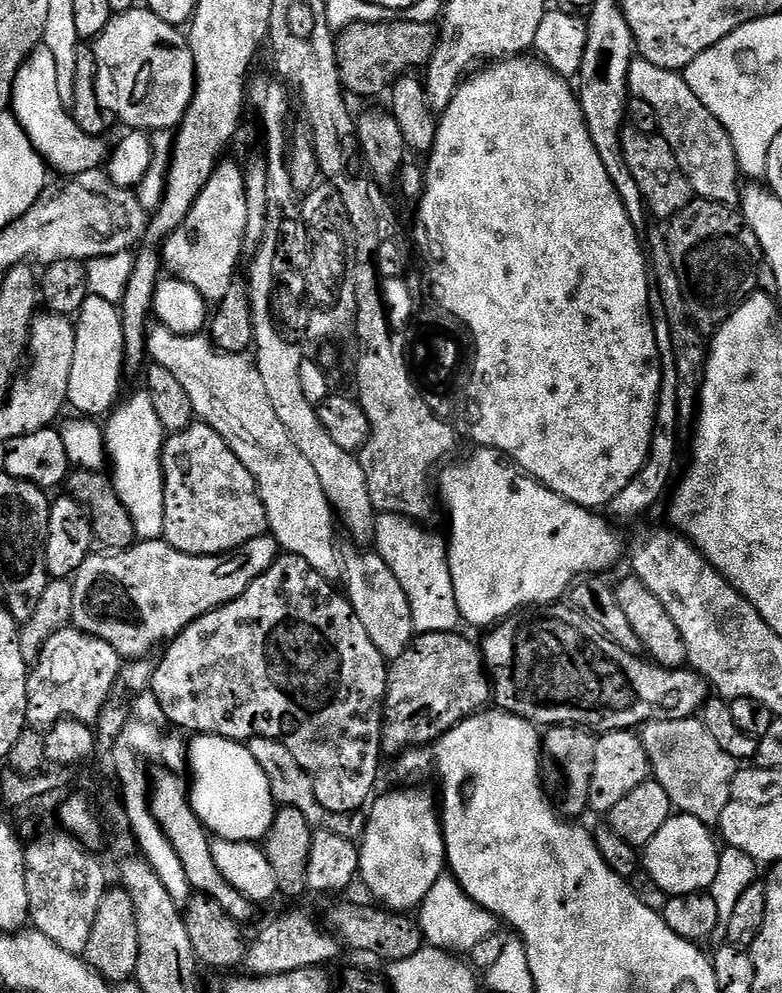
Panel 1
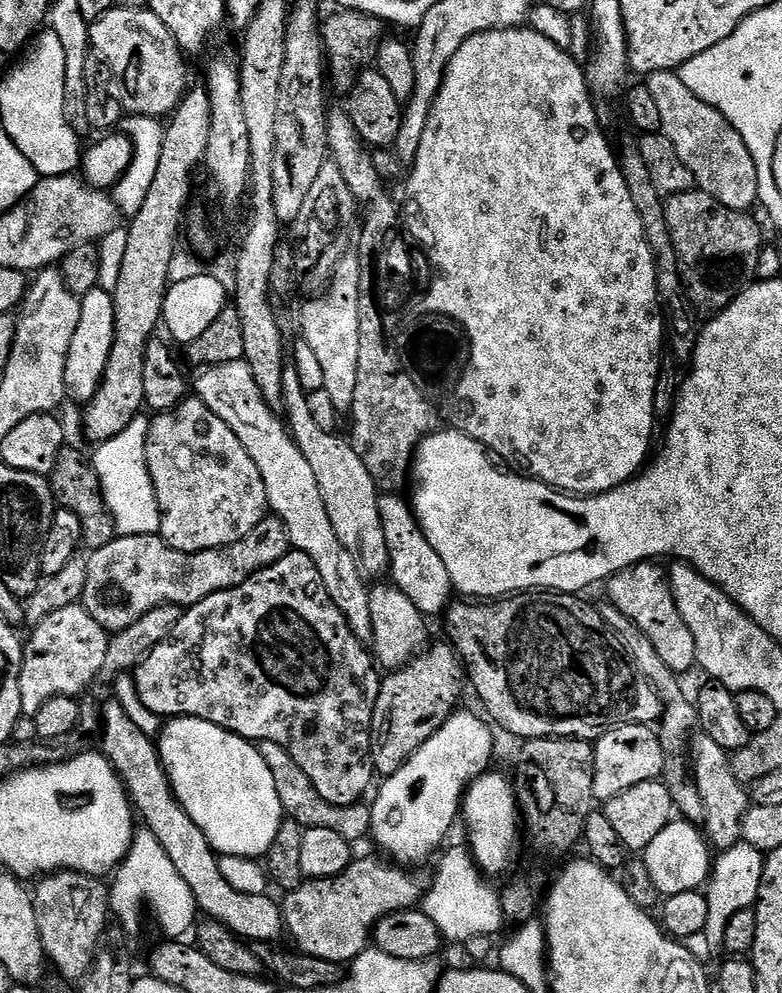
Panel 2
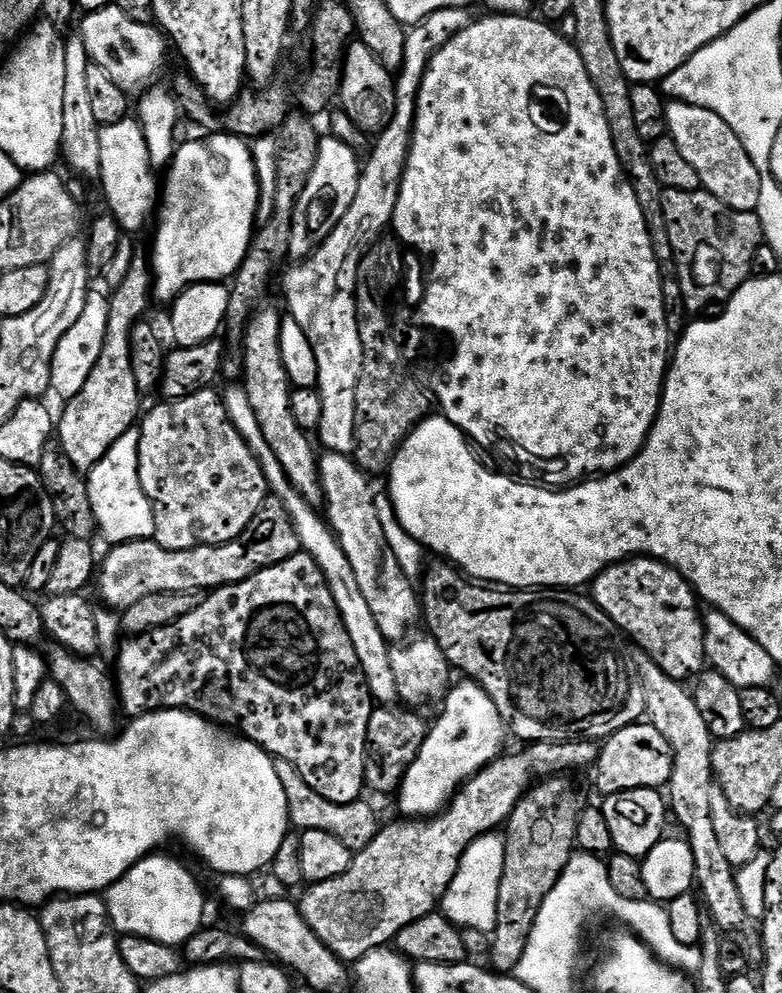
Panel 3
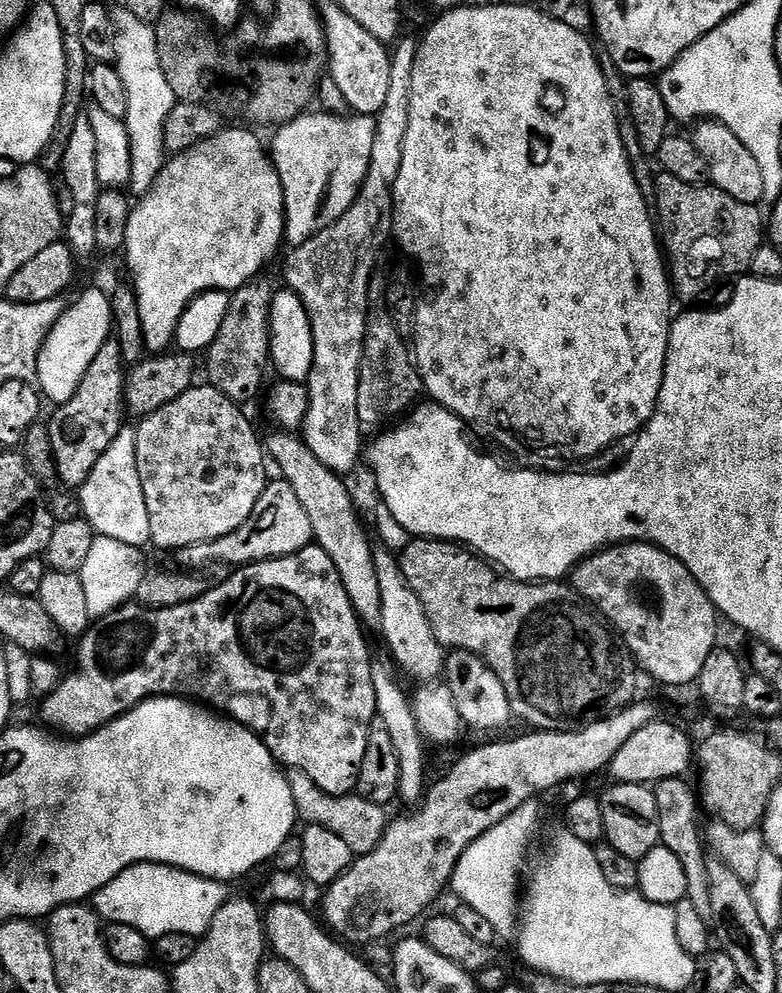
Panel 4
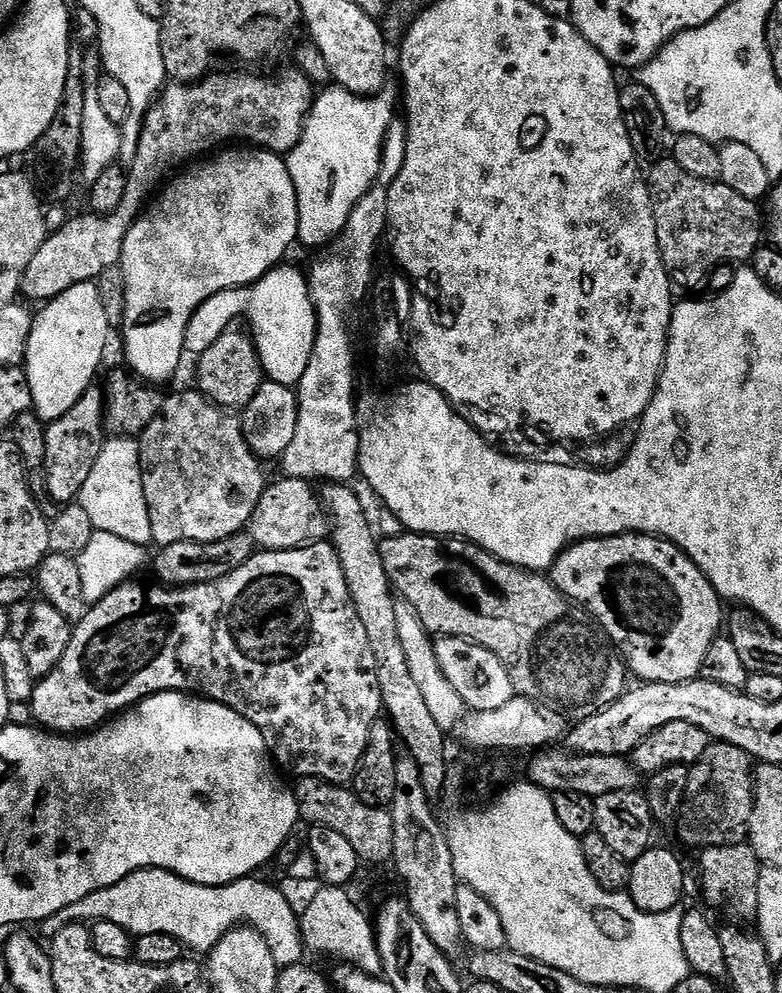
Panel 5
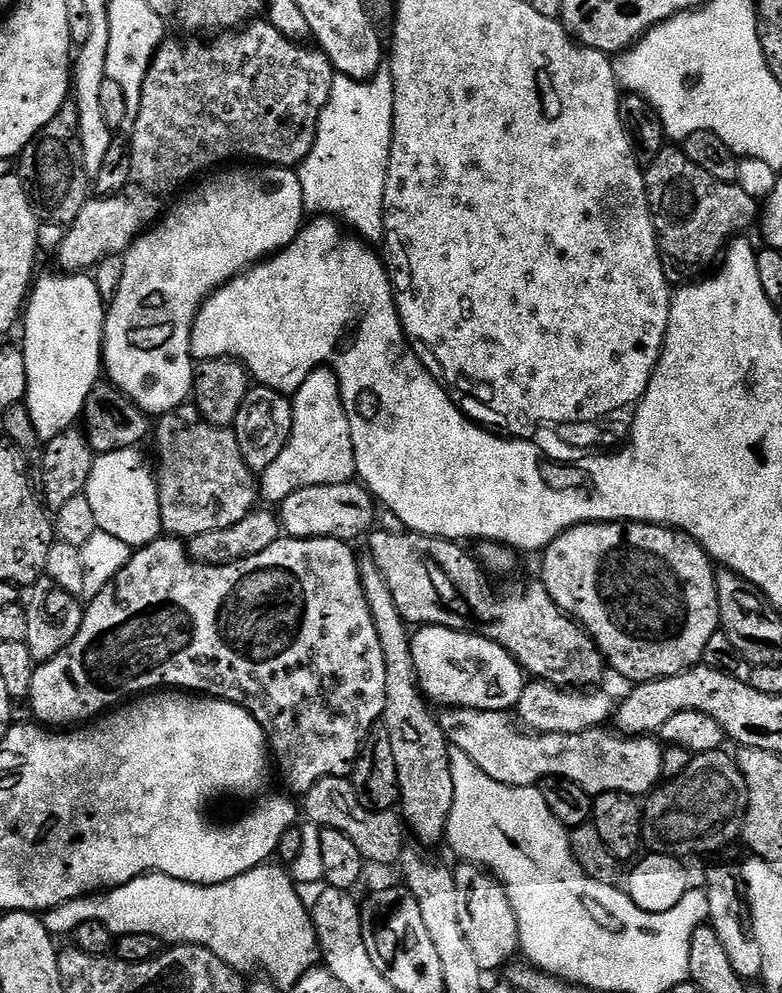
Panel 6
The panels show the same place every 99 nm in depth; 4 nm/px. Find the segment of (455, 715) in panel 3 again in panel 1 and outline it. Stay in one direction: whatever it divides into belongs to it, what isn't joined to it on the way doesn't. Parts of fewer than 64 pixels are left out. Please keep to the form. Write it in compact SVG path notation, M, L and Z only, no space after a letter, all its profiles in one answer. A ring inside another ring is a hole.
M404 788L401 792L379 796L367 809L364 834L358 844L358 880L372 891L373 901L391 911L408 914L419 909L426 894L430 894L430 886L446 872L444 830L440 827L438 800L424 788Z

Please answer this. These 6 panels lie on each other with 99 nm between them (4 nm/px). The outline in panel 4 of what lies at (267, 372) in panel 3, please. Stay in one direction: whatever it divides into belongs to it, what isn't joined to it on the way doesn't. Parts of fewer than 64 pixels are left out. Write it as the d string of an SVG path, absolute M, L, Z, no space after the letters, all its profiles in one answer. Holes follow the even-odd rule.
M283 430L273 431L273 436L266 440L266 452L271 463L280 467L279 475L288 483L290 490L302 502L306 518L310 518L312 539L315 547L330 554L334 570L346 586L346 594L354 606L356 616L365 629L379 629L382 622L382 590L378 587L378 572L374 570L374 547L368 542L364 528L356 514L356 504L343 484L341 477L332 472L304 444L299 435L289 434Z

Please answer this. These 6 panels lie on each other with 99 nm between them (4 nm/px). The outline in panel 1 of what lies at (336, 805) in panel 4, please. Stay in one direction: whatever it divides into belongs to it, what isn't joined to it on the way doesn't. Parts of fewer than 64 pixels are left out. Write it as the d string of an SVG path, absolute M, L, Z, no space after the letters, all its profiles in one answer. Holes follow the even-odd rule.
M255 736L254 739L247 741L247 746L250 754L254 754L254 762L258 762L258 766L262 766L262 774L266 774L266 778L270 782L270 790L277 805L299 810L306 817L306 822L312 824L313 829L338 834L353 842L359 841L363 837L365 817L360 812L326 810L326 806L322 806L322 802L318 802L318 794L314 794L316 781L308 775L306 770L302 770L302 766L298 766L294 754L290 754L290 750L286 750L286 746L282 746L276 740L261 736Z

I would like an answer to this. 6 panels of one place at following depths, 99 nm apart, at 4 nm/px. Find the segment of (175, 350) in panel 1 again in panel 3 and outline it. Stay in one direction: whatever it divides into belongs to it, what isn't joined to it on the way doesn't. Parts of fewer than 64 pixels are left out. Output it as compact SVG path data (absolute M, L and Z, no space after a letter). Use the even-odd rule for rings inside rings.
M243 386L228 387L232 388L223 389L222 392L228 419L238 430L238 434L242 434L242 438L263 466L269 489L286 506L300 539L301 549L312 556L323 570L330 592L334 594L334 602L338 606L342 622L346 626L346 634L350 634L350 643L358 653L358 662L362 666L362 674L366 674L366 686L370 690L373 701L380 706L395 705L400 700L400 695L398 681L394 678L394 669L390 667L390 641L384 637L382 630L378 630L378 622L362 594L362 589L358 587L358 578L354 574L354 569L350 567L342 546L337 542L336 535L332 533L332 527L328 525L327 519L321 513L319 516L316 513L319 511L308 504L306 498L302 498L302 494L298 494L296 487L289 482L286 470L282 468L282 462L278 462L278 458L274 456L274 450L270 450L269 443L262 436L262 426L258 424L254 409L250 406L250 398L246 398L246 390Z

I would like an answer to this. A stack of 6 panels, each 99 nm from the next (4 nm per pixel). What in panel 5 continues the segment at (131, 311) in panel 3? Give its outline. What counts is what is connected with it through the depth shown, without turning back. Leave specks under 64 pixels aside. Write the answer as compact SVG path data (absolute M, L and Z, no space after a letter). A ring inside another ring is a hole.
M93 386L62 414L62 418L51 421L45 427L46 434L46 486L48 499L61 506L67 506L77 499L86 486L86 478L90 478L90 470L94 470L94 462L98 462L98 454L102 454L106 443L104 426L104 389Z

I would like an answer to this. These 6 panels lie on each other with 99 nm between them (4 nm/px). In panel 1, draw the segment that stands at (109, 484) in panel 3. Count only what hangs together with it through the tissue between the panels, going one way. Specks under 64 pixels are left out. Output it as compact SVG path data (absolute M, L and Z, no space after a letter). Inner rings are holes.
M140 390L126 400L107 417L108 424L103 425L110 468L112 464L112 485L116 487L118 498L122 498L122 506L130 510L137 537L140 540L158 540L164 534L162 450L166 433L162 422L158 422L158 413L154 411L147 390Z

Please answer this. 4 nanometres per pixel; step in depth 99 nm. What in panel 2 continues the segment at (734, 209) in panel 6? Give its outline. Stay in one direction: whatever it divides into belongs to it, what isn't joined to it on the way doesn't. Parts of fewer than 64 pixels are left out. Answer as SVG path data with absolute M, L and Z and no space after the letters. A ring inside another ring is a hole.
M699 190L667 197L664 209L687 299L689 296L708 314L719 313L756 280L758 254L765 248L766 240L755 218L748 212L730 210Z

